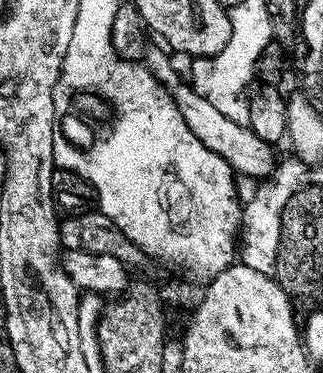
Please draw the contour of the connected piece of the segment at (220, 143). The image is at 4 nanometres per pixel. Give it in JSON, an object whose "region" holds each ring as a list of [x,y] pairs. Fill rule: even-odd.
{"region":[[[155,45],[148,46],[143,63],[151,74],[169,90],[170,95],[177,109],[181,112],[181,117],[185,120],[185,125],[193,131],[197,139],[205,144],[209,150],[217,155],[221,155],[232,167],[232,170],[243,177],[251,177],[254,179],[265,179],[274,173],[277,164],[277,156],[275,157],[272,144],[261,139],[250,126],[239,125],[235,121],[224,116],[211,102],[205,97],[201,97],[191,84],[184,81],[184,78],[178,75],[177,71],[171,67],[171,56]]]}

